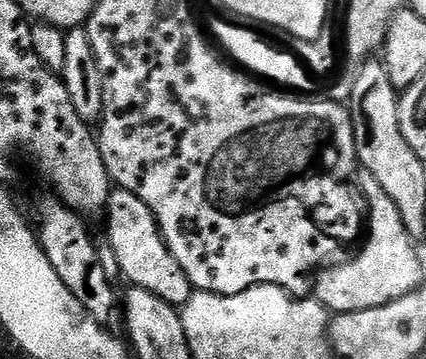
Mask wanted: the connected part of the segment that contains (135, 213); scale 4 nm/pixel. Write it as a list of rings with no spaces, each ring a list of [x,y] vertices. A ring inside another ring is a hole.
[[[116,188],[107,200],[106,217],[105,239],[113,247],[113,255],[117,255],[120,274],[124,278],[128,277],[134,288],[153,291],[153,295],[157,295],[157,299],[165,299],[165,303],[176,307],[186,304],[193,292],[191,280],[185,271],[181,271],[181,263],[173,259],[153,211],[149,211],[149,207],[145,207],[137,195]]]

